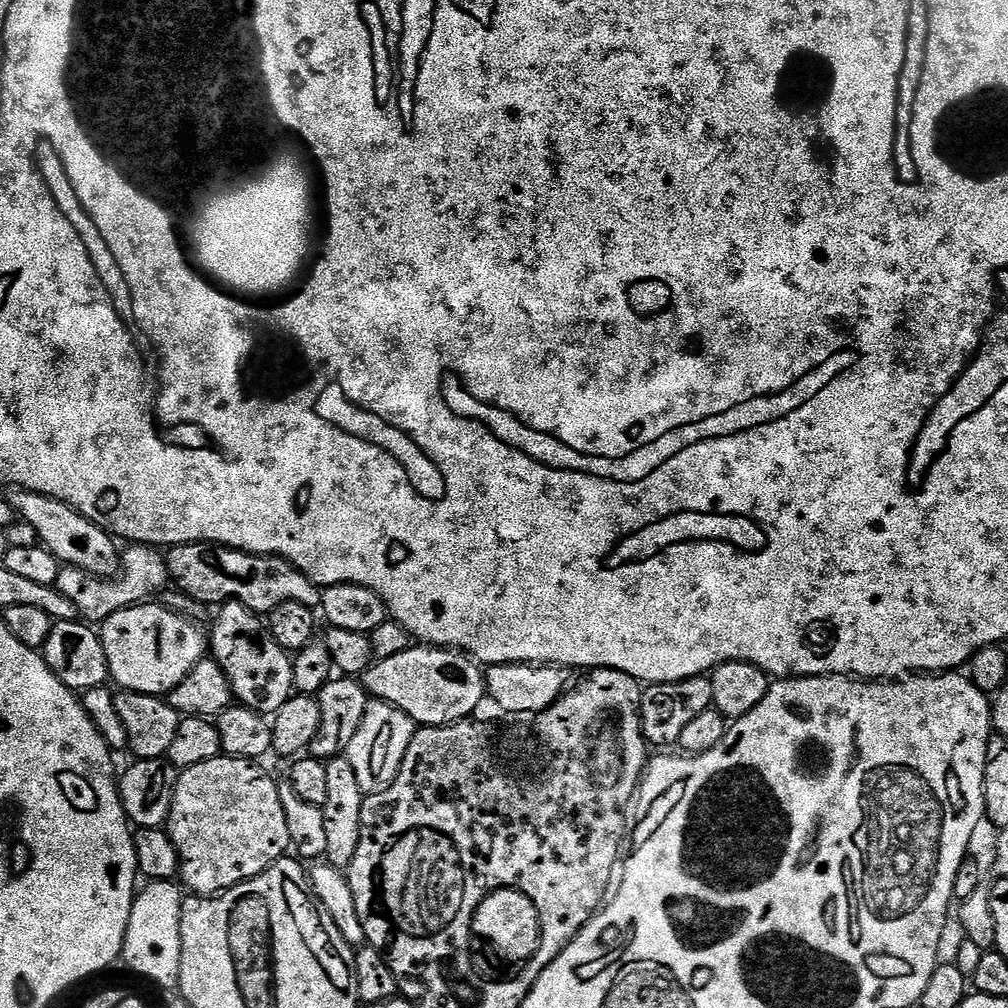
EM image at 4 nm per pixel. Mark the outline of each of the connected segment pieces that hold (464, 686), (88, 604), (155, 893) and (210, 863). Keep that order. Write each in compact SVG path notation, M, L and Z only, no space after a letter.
M413 646L402 650L402 654L394 654L394 658L376 660L364 671L362 683L369 697L385 700L398 710L405 712L418 726L437 728L443 724L456 724L459 720L469 719L480 703L485 703L484 687L485 669L473 657L451 648L435 646Z
M132 544L129 549L129 552L123 553L119 573L111 578L97 576L95 572L88 572L84 568L61 567L54 587L65 598L70 598L70 602L74 602L85 621L99 626L106 618L110 618L110 614L123 608L133 608L134 605L143 604L149 598L155 597L152 595L156 591L159 593L169 583L168 561L159 547Z
M153 880L145 883L136 893L130 910L130 922L126 926L129 963L137 971L153 976L164 984L180 983L180 959L182 958L182 888L170 880Z
M221 754L210 758L210 762L198 762L198 766L185 768L177 775L166 831L178 850L179 879L189 893L217 897L227 888L262 874L287 853L284 851L289 851L290 830L282 811L280 789L277 781L272 781L260 766L238 756Z

